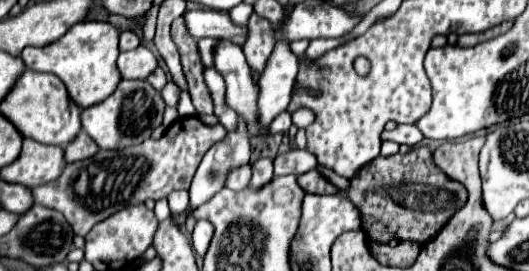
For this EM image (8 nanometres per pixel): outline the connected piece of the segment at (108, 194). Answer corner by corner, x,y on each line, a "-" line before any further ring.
179,117
157,141
147,139
141,145
119,151
99,151
91,159
69,163
59,179
35,187
33,199
35,203
61,211
77,235
87,235
99,221
115,211
141,205
147,199
165,199
177,189
189,189
203,155
209,147
223,141
225,135
227,129
221,123
205,125
197,117

